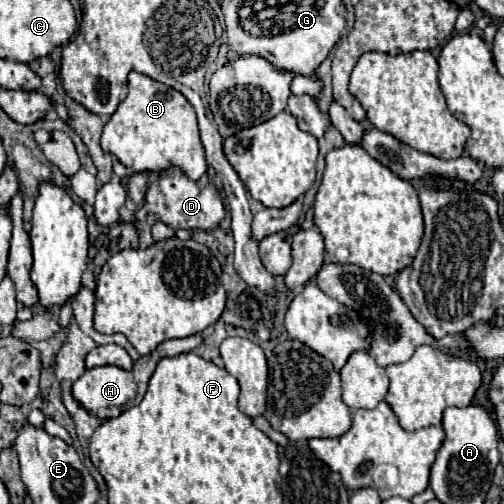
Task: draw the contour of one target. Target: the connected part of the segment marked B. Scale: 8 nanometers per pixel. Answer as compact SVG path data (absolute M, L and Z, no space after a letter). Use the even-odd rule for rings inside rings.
M139 72L129 74L129 94L105 124L101 148L117 156L131 172L163 172L169 166L179 166L191 180L199 180L207 172L197 116L189 100L181 92Z

